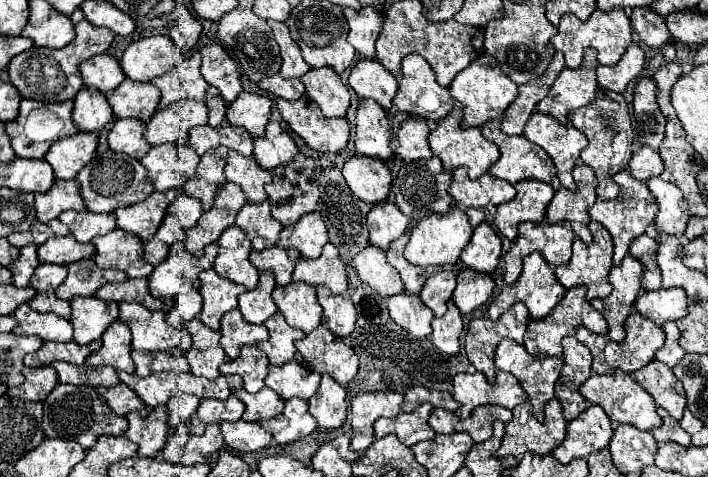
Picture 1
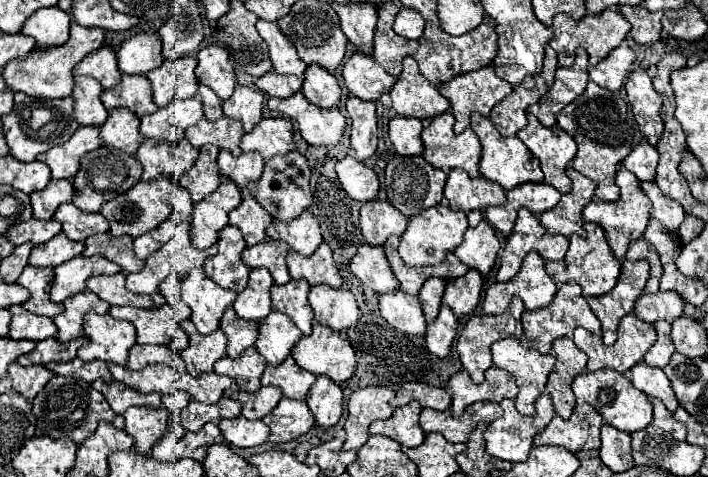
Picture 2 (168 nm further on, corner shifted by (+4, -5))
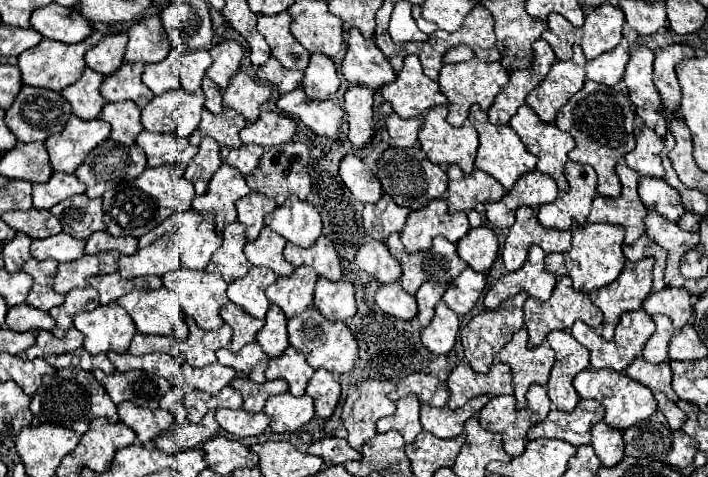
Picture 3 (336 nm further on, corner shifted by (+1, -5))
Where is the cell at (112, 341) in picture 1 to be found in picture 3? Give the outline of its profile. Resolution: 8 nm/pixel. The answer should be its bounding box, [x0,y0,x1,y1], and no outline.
[75,301,137,353]

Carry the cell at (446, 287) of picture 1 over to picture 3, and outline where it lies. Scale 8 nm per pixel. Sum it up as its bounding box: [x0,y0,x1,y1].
[415,283,447,327]

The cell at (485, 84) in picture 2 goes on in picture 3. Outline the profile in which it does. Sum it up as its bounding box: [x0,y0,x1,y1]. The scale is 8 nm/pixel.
[439,57,509,127]

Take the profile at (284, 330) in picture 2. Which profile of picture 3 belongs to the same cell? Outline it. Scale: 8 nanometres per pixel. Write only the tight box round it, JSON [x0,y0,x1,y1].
[257,305,289,357]

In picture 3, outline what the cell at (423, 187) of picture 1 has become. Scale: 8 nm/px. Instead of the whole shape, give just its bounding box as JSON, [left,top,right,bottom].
[377,147,447,209]

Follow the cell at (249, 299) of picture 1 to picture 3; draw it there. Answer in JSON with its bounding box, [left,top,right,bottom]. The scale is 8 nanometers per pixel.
[227,267,277,319]

